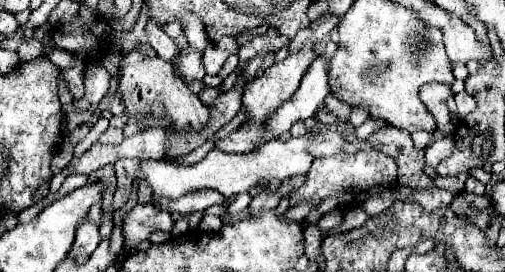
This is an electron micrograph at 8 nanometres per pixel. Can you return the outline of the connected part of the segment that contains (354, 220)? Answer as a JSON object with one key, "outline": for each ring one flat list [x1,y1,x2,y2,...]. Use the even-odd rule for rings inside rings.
{"outline":[[356,208,344,215,344,218,339,226,336,228,333,228,329,231,329,235,341,233,345,231,350,231,354,228,361,227,370,216,362,209,362,208]]}

